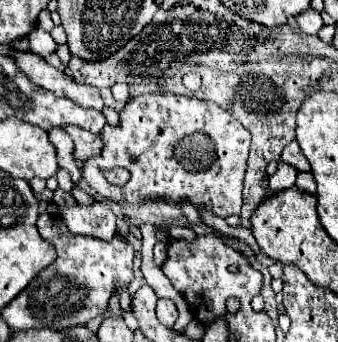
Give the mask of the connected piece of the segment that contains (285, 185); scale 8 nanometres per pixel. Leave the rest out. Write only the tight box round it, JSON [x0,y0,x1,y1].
[268,162,298,194]

